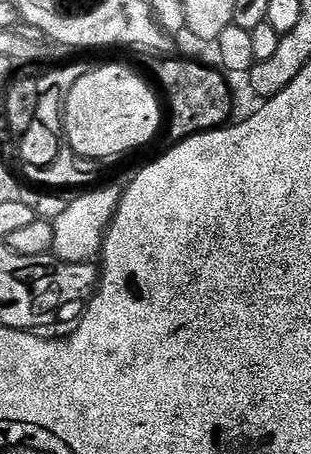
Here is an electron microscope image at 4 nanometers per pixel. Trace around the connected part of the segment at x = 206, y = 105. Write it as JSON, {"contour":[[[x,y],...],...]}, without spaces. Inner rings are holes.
{"contour":[[[168,57],[157,58],[160,60],[152,67],[151,78],[162,92],[162,103],[166,108],[166,135],[168,131],[173,144],[183,143],[204,131],[217,130],[233,118],[232,87],[228,84],[229,76],[223,70],[207,67],[196,59],[164,58]]]}

